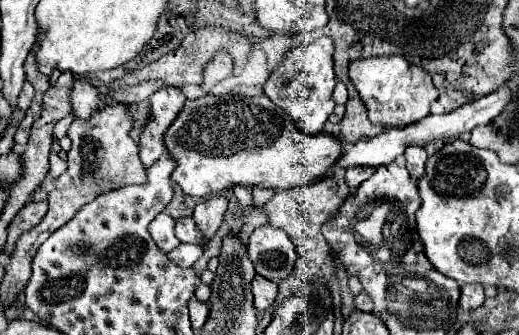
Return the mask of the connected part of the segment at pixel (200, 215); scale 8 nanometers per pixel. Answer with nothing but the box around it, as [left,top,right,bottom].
[194,196,228,246]

